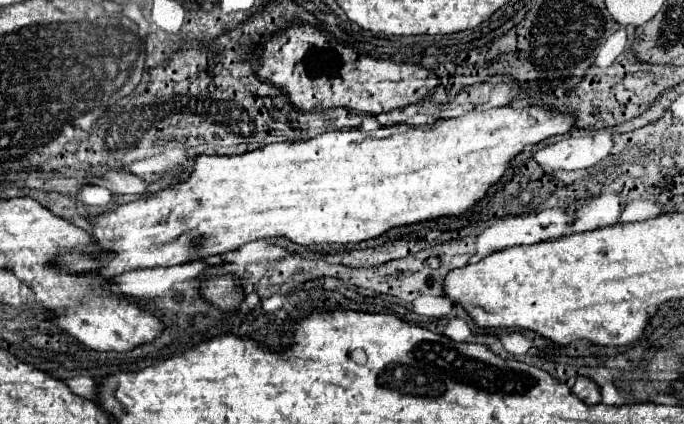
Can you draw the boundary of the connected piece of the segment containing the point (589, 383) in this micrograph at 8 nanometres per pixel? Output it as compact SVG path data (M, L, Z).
M577 377L577 381L575 381L575 385L573 385L571 391L573 391L581 401L585 401L585 403L595 405L595 403L601 401L601 391L599 391L597 383L595 383L593 379L589 379L589 377Z

